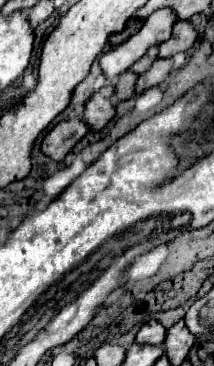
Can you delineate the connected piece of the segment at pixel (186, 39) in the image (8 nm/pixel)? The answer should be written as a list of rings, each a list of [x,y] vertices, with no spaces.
[[[176,22],[172,38],[168,42],[160,44],[158,58],[172,58],[178,52],[186,52],[194,46],[196,40],[198,40],[198,34],[190,22]]]

